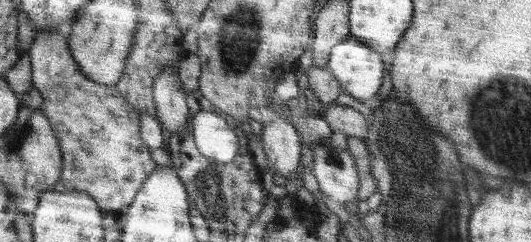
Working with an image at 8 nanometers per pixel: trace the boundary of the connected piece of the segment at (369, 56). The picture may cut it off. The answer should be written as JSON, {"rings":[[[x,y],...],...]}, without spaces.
{"rings":[[[348,37],[334,45],[326,67],[338,80],[343,95],[374,101],[384,77],[381,56],[371,46]]]}

